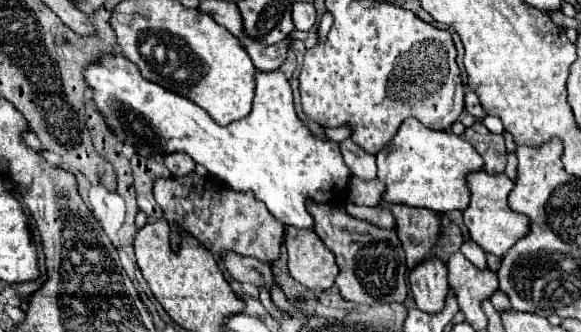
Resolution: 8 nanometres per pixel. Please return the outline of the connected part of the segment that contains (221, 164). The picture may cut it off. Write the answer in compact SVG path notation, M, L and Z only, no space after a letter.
M99 55L95 63L89 63L85 67L83 77L93 91L93 101L103 121L109 125L109 129L113 129L113 133L117 133L117 137L121 137L121 141L133 145L137 149L137 155L147 159L183 151L191 155L195 163L203 165L215 179L223 181L235 191L251 191L283 225L293 225L299 229L313 227L313 217L305 209L305 199L309 197L317 203L329 203L331 199L341 199L343 193L345 199L351 173L343 163L339 143L315 139L309 129L299 121L293 107L291 85L281 69L273 73L255 71L255 99L251 113L239 121L229 123L227 127L219 127L199 105L193 105L193 101L189 101L187 97L181 97L157 83L149 83L147 79L143 79L137 65L133 65L123 55Z

